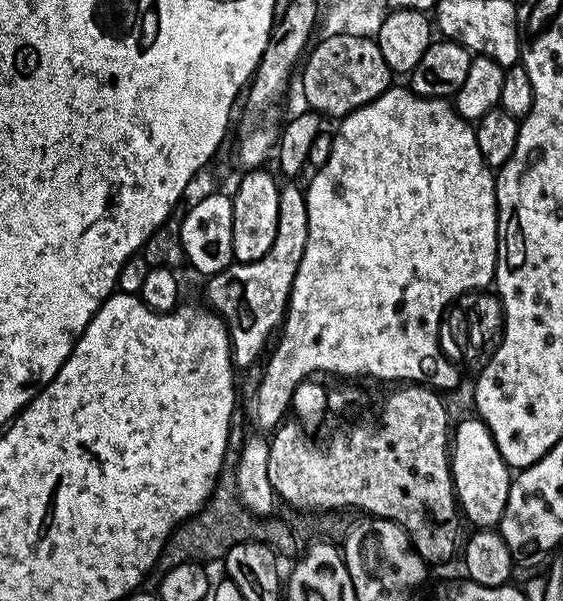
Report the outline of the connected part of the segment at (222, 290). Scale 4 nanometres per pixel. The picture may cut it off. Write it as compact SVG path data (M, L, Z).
M298 183L286 184L290 185L283 184L278 191L280 215L276 219L276 240L272 247L268 247L268 255L247 265L232 263L224 272L213 274L207 280L210 281L206 285L209 308L221 317L230 332L230 350L234 352L234 364L242 371L249 370L255 364L253 361L262 352L267 352L276 330L283 324L292 283L296 279L296 271L300 267L300 259L304 259L304 247L308 243L305 188L301 184L294 185Z

